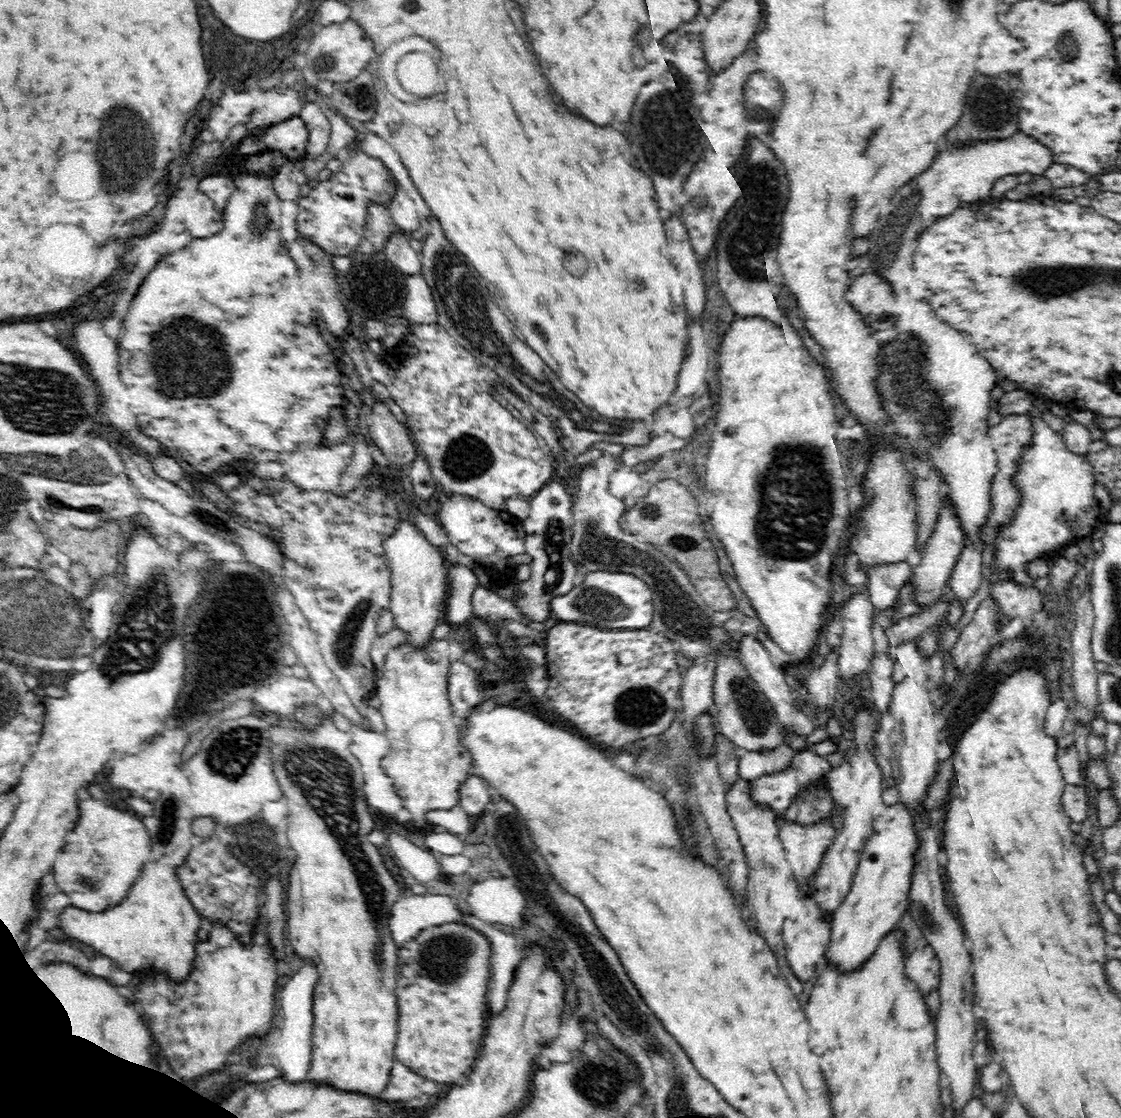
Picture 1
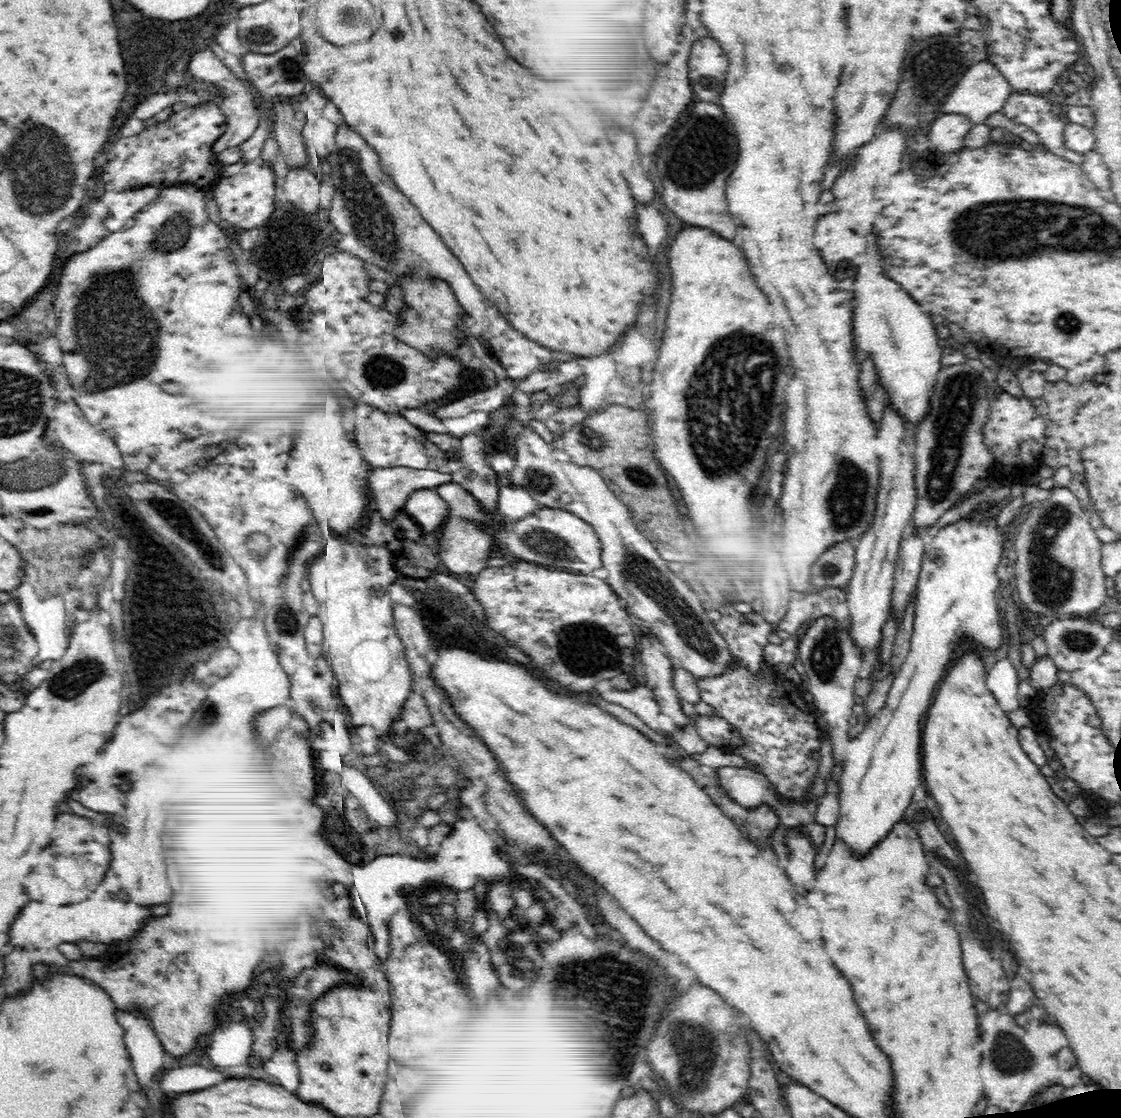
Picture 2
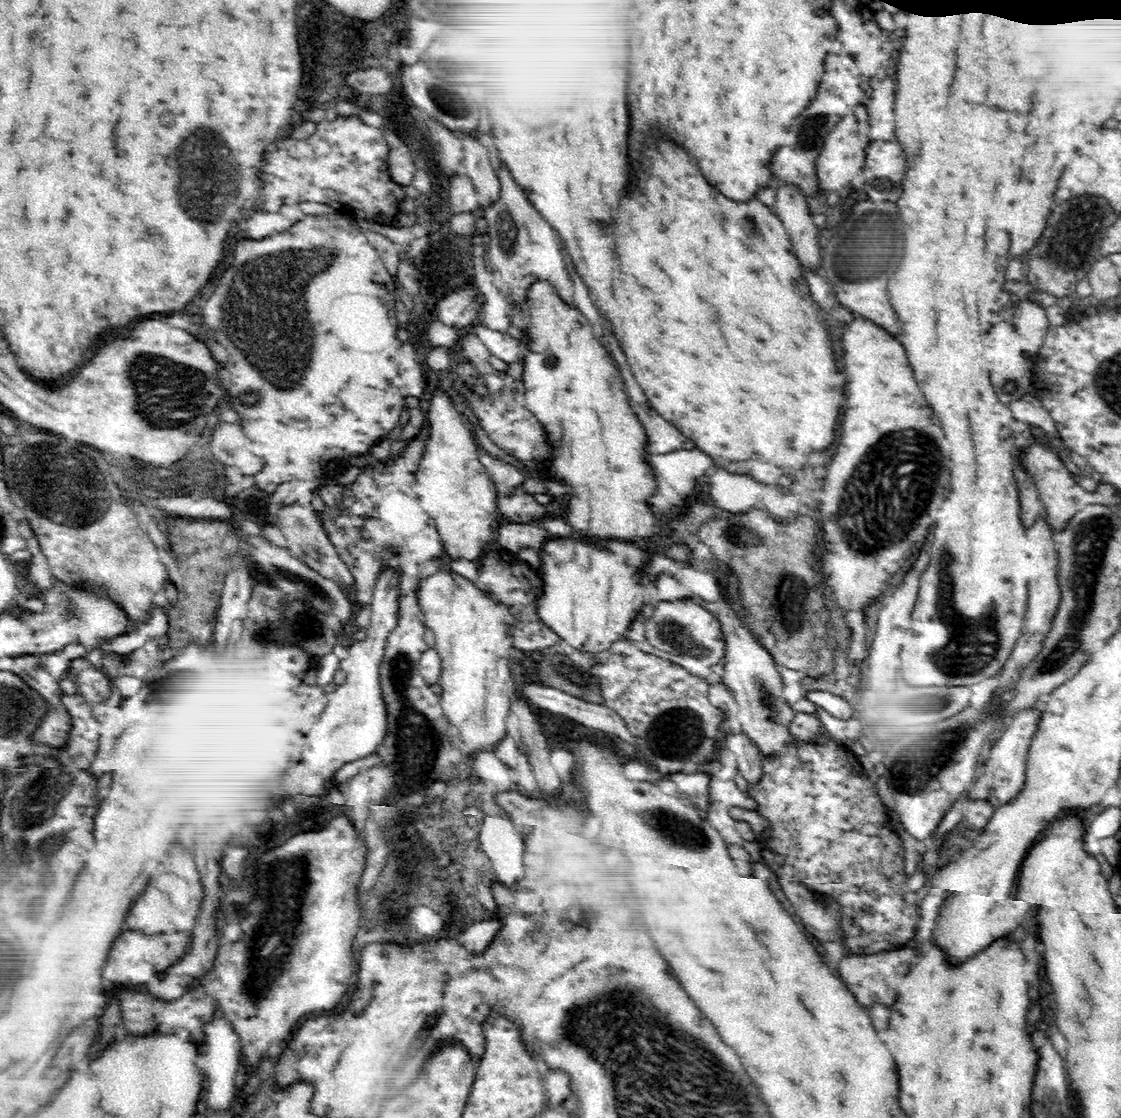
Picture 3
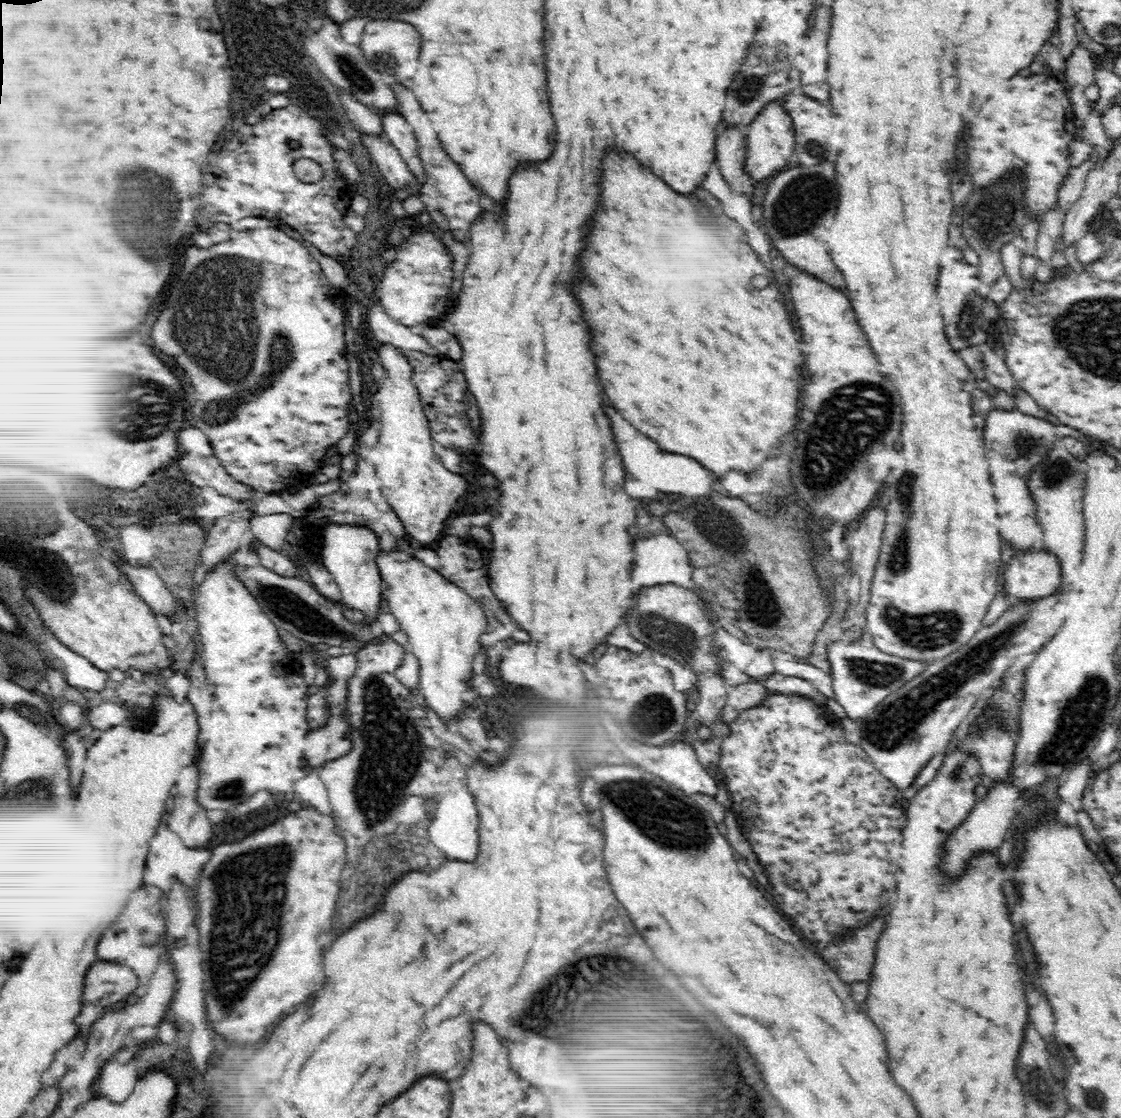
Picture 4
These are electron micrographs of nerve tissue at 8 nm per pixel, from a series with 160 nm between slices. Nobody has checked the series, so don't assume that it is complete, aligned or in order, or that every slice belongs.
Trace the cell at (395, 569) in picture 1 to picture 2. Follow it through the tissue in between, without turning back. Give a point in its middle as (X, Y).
(337, 474)

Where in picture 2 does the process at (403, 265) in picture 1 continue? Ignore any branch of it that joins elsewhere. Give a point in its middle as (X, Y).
(301, 187)

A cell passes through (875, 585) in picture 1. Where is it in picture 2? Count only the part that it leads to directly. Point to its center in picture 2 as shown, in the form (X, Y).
(835, 571)

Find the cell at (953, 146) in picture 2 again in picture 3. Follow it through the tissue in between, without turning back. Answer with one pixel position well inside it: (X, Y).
(1105, 278)

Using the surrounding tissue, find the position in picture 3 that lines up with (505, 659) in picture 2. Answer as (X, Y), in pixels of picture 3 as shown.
(591, 723)

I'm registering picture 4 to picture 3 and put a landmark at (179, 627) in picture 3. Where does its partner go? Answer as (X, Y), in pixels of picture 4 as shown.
(135, 638)

